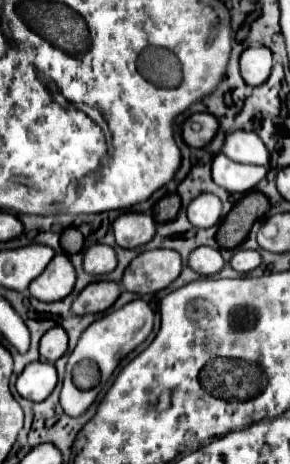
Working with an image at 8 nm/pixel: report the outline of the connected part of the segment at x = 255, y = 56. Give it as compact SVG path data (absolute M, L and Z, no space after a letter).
M265 46L247 48L241 54L241 76L249 86L259 86L269 78L271 72L271 50Z

